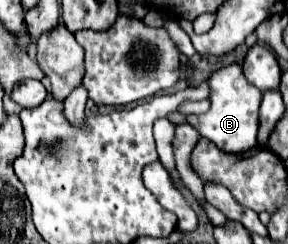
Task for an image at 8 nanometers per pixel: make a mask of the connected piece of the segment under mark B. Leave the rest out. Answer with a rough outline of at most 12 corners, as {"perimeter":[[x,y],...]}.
{"perimeter":[[239,64],[209,78],[191,126],[223,152],[257,146],[263,92]]}

